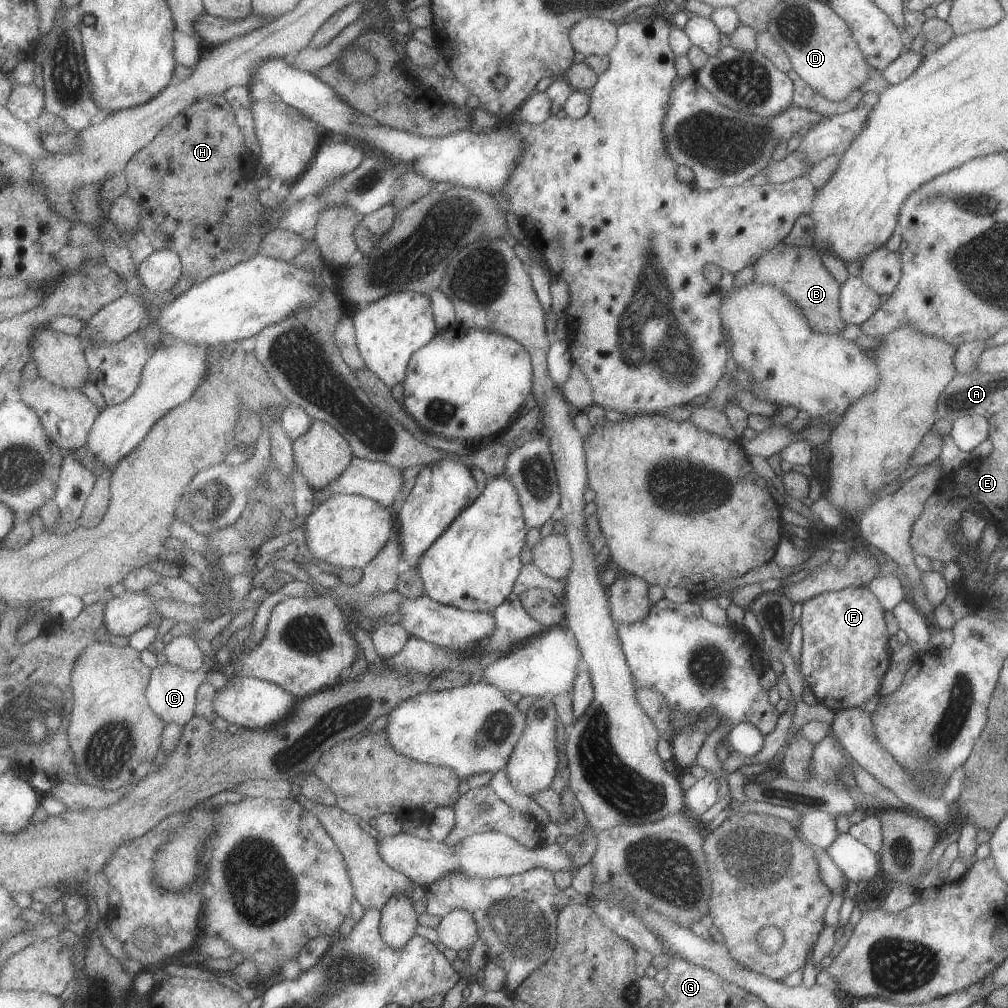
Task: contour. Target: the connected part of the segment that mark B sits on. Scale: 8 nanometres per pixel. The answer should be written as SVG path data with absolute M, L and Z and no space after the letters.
M777 243L754 262L754 280L758 283L772 284L780 288L801 309L813 332L824 335L839 335L846 324L840 317L838 282L826 271L820 254L811 246L786 245Z

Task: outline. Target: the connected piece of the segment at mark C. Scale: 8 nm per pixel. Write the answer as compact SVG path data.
M167 662L152 670L148 699L167 723L184 727L197 710L197 690L205 682L203 670L190 671Z

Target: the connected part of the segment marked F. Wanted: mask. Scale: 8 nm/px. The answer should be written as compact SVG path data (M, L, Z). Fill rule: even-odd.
M847 587L840 591L822 592L802 602L800 626L802 645L803 679L820 704L828 709L861 707L869 698L879 696L880 686L890 665L891 654L887 652L888 634L883 619L884 610L877 597L867 587Z

